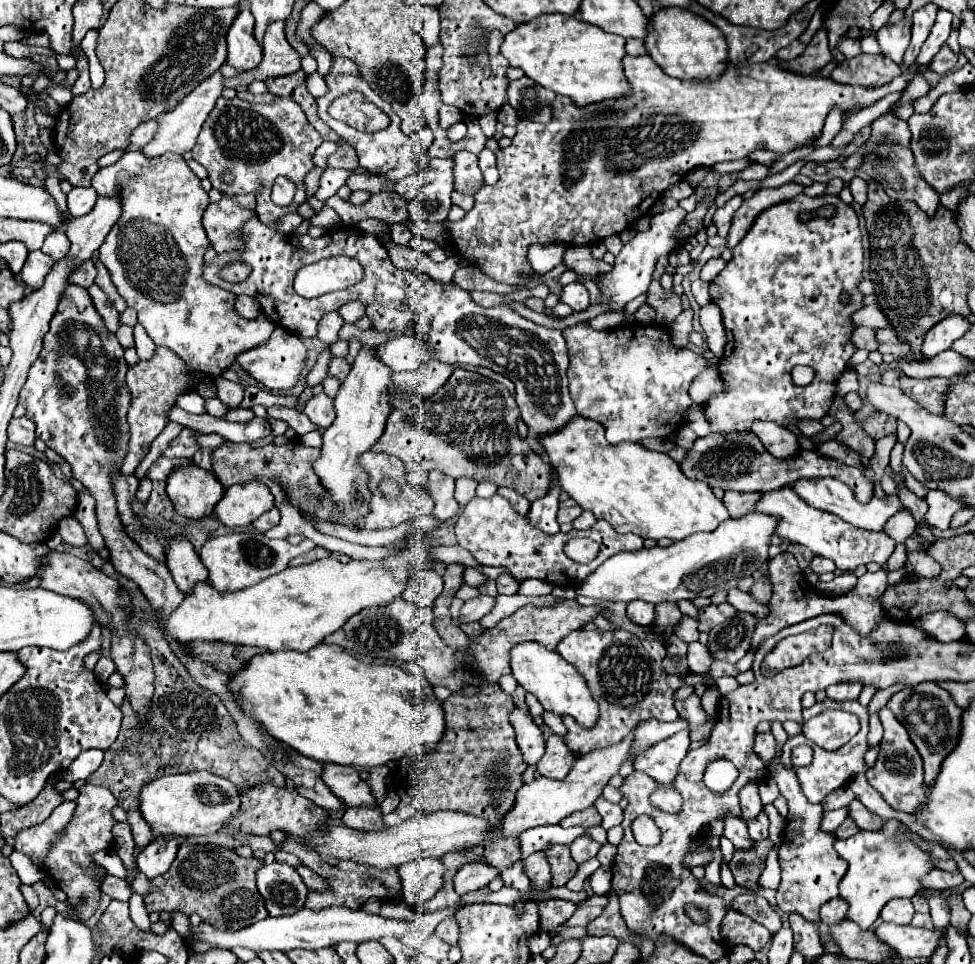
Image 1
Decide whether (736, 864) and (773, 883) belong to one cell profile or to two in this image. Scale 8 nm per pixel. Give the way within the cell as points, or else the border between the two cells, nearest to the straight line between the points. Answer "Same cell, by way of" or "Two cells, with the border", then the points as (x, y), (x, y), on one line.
Two cells, with the border (763, 888), (758, 883), (758, 880), (761, 876), (761, 873), (765, 869), (766, 859), (769, 852), (772, 849), (774, 849)

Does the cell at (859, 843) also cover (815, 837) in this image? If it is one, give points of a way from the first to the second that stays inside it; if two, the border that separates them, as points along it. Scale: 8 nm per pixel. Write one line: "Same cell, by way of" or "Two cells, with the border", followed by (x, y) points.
Two cells, with the border (838, 841), (834, 844), (834, 848), (849, 864), (847, 872), (842, 880), (840, 880), (839, 895)

